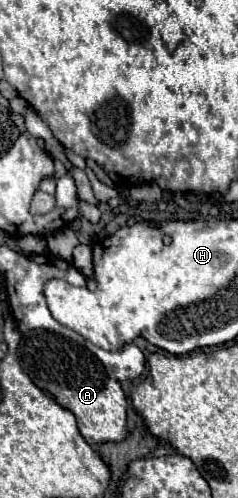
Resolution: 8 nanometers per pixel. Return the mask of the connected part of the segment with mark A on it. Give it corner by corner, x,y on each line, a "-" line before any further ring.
35,329
23,333
17,355
23,371
33,379
33,383
41,391
51,393
61,407
69,409
77,417
77,427
87,443
91,441
101,445
119,443
125,439
125,393
119,381
111,379
107,371
103,371
103,363
99,363
99,359
95,359
95,355
85,345
51,331

